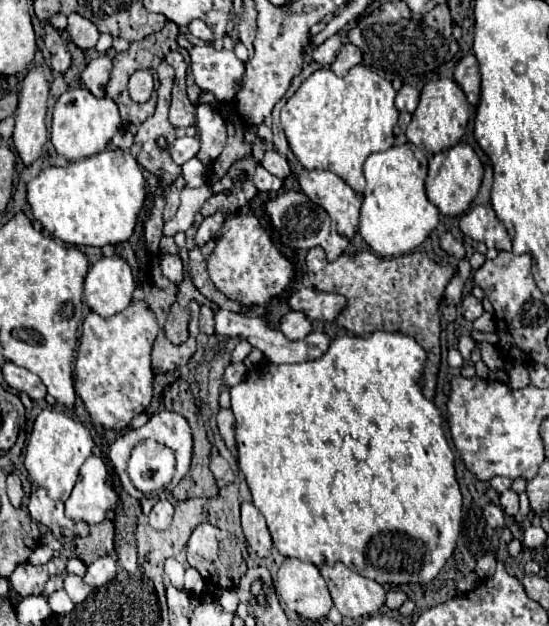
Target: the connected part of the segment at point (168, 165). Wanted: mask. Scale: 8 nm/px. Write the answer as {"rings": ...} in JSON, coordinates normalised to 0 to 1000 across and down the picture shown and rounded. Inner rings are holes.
{"rings":[[[295,97],[293,104],[290,104],[290,110],[286,110],[286,117],[290,117],[290,142],[286,142],[286,155],[290,155],[290,158],[286,158],[286,174],[282,174],[282,184],[271,187],[271,190],[253,203],[253,209],[250,209],[250,216],[246,216],[246,228],[242,228],[242,235],[239,235],[239,248],[253,257],[253,264],[257,264],[260,270],[268,270],[268,273],[275,273],[275,276],[297,273],[297,280],[293,280],[297,289],[301,289],[304,296],[315,296],[315,289],[319,289],[319,286],[326,283],[326,276],[330,276],[330,267],[319,264],[319,260],[311,257],[311,248],[308,248],[308,238],[311,238],[311,232],[319,228],[315,200],[311,200],[306,190],[315,139],[315,107],[304,104],[301,97]]]}

